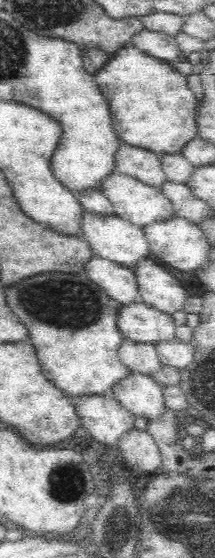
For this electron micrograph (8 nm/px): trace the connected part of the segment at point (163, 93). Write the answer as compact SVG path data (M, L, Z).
M126 46L94 77L107 98L116 132L124 144L148 150L158 157L178 156L199 134L198 101L188 89L186 77L173 64Z

